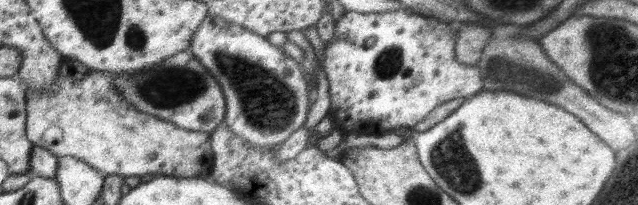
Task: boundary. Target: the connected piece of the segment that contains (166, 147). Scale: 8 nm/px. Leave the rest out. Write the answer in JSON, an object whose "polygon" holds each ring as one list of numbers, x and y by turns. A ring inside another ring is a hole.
{"polygon":[[62,56,60,67,57,68,57,76,53,78,53,84,49,84,47,90,37,90,37,88,29,88,26,91,26,129,25,135,37,147,42,147,50,151,53,155,65,157,73,156,81,161,85,161,104,173,105,175,121,175,129,177,130,175,143,176,146,173,153,173,161,176,175,177,203,177,203,174,210,173,213,167,214,155,211,149,210,133,191,131,189,129,181,129,175,124,162,120,157,116,141,112,133,106,129,107,129,102,123,100,115,88,115,82,111,78,111,74,107,70,91,69,77,60]]}

